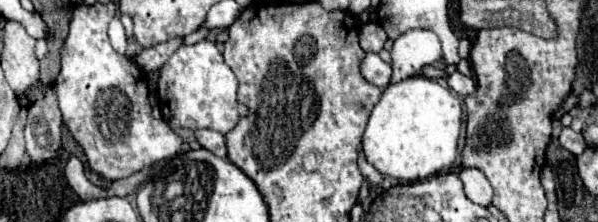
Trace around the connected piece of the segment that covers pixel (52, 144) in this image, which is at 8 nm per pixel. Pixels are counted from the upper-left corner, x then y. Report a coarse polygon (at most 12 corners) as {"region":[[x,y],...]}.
{"region":[[53,86],[29,106],[25,142],[33,166],[57,156],[61,112]]}

